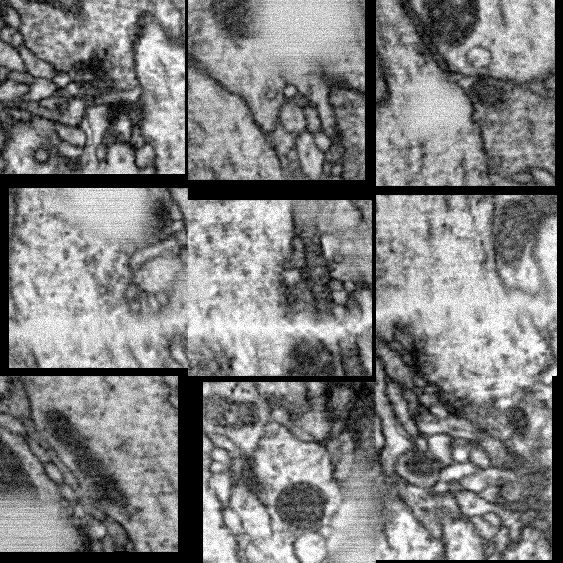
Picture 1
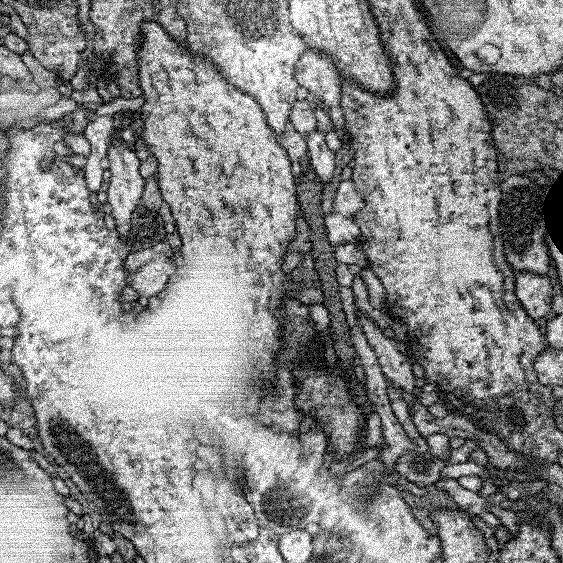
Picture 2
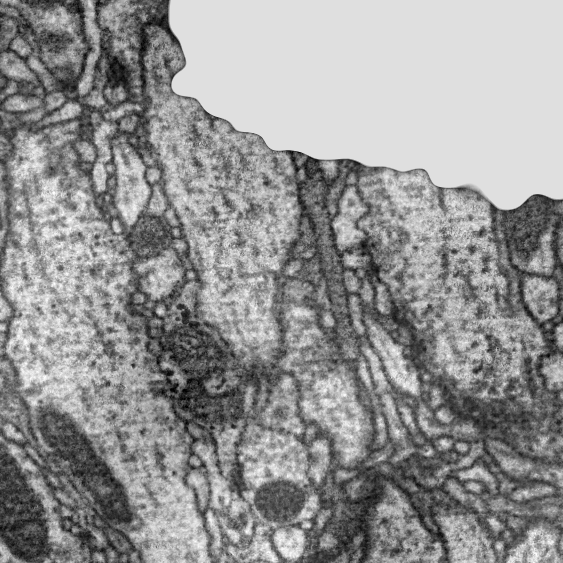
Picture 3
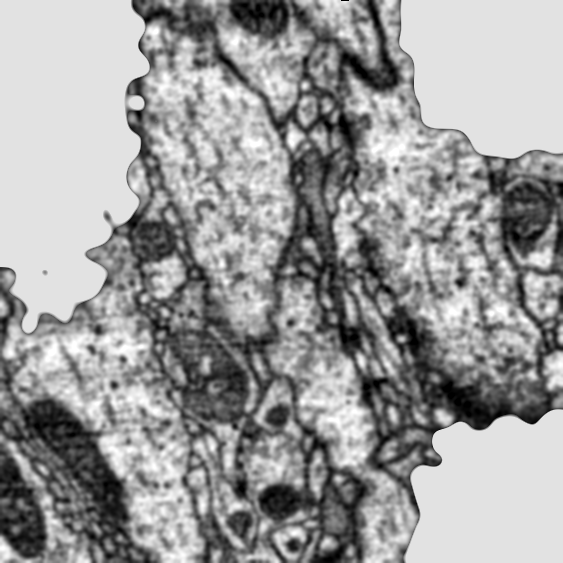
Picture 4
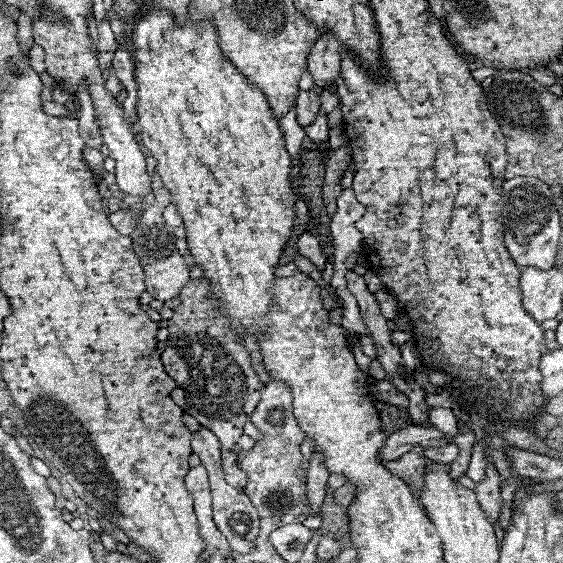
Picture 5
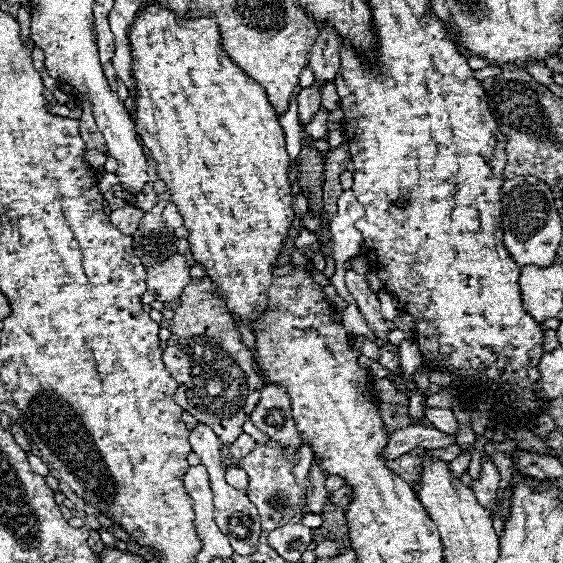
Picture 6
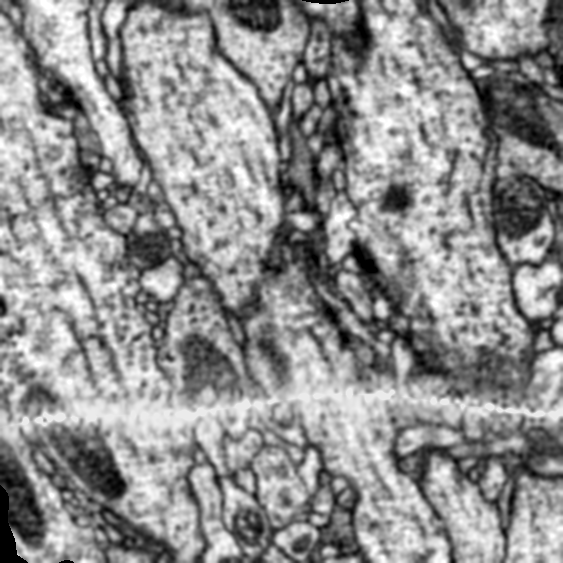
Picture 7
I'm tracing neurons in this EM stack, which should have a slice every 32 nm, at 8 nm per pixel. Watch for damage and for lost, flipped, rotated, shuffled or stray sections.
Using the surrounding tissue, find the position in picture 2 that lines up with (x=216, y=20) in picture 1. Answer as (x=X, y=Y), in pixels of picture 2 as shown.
(x=227, y=23)

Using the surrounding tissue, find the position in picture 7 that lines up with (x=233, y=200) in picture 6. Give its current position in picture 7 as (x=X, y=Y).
(x=226, y=200)

